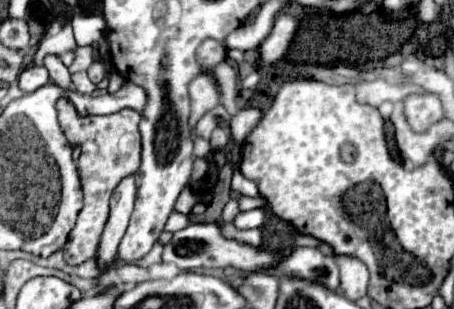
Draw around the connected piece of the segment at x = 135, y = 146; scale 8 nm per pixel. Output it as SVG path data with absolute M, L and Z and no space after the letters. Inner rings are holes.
M65 98L57 102L59 110L59 122L65 130L65 136L69 138L69 144L81 146L81 156L77 160L77 170L81 176L81 186L85 194L85 204L79 212L77 224L69 234L69 240L65 244L65 260L69 264L81 264L97 254L99 240L109 216L109 194L115 190L117 182L125 178L125 174L135 174L141 158L141 138L137 134L137 122L139 112L135 110L121 110L117 114L109 116L93 116L93 118L81 118Z

